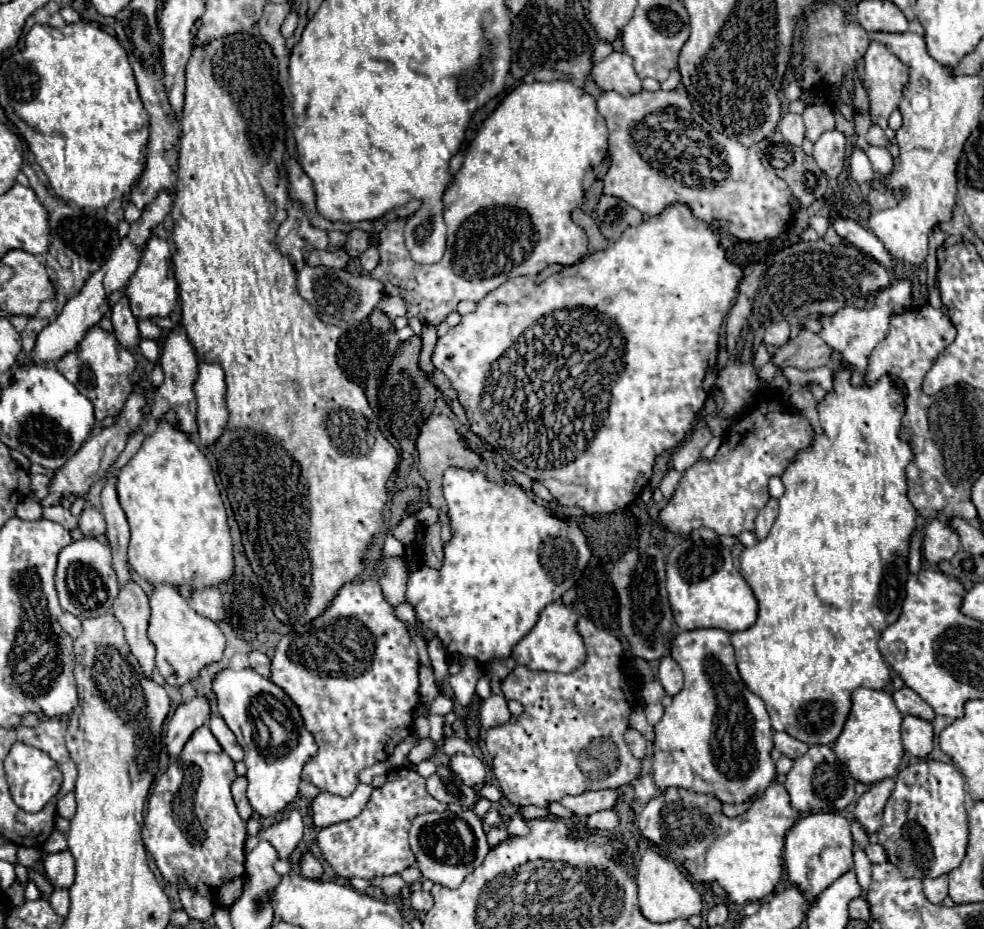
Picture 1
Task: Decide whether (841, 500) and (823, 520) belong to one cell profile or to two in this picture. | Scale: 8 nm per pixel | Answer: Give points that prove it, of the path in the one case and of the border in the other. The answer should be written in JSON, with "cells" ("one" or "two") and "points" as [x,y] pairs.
{"cells":"one","points":[[834,509]]}

